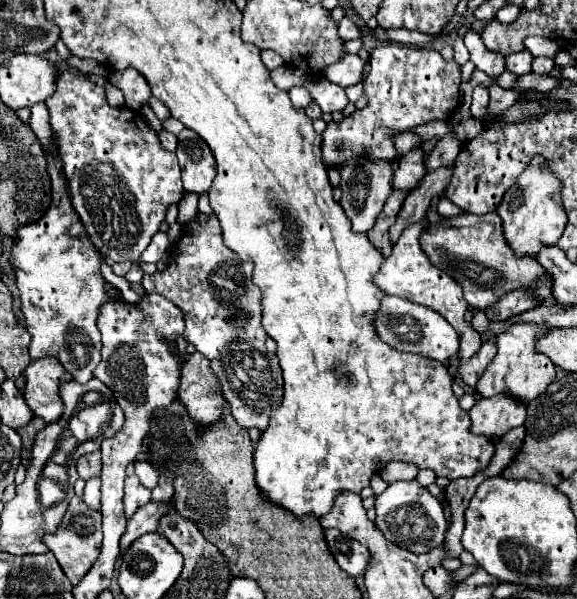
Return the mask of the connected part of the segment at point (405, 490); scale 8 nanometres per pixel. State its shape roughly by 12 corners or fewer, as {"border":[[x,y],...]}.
{"border":[[416,480],[376,498],[376,526],[424,554],[444,542],[442,504]]}

